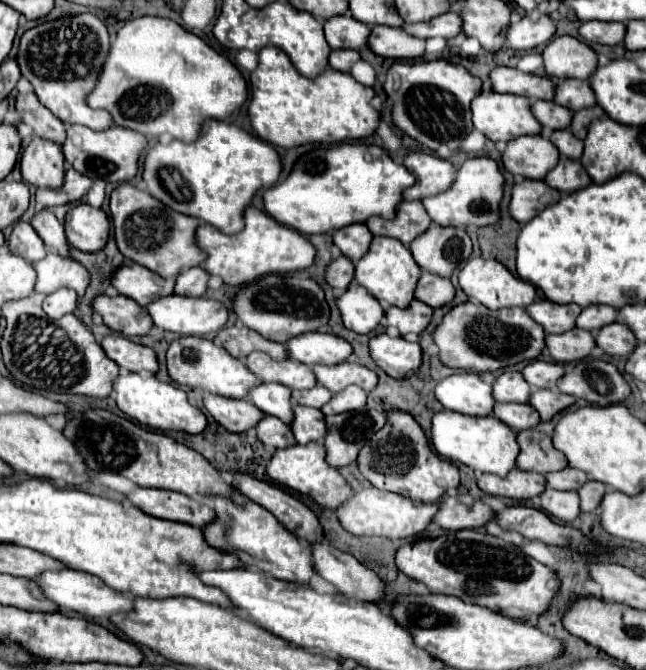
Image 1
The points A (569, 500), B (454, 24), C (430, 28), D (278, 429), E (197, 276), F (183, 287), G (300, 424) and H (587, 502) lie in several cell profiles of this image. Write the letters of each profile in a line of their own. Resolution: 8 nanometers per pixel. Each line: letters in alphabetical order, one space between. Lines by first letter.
A
B C
D
E F
G
H

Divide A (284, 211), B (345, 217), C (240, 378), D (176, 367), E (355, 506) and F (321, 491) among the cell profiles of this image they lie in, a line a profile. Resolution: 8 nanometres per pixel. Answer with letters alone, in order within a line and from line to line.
A B
C D
E
F

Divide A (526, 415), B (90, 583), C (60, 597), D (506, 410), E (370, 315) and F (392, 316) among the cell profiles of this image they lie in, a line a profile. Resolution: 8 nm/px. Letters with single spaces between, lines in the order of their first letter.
A D
B C
E
F

